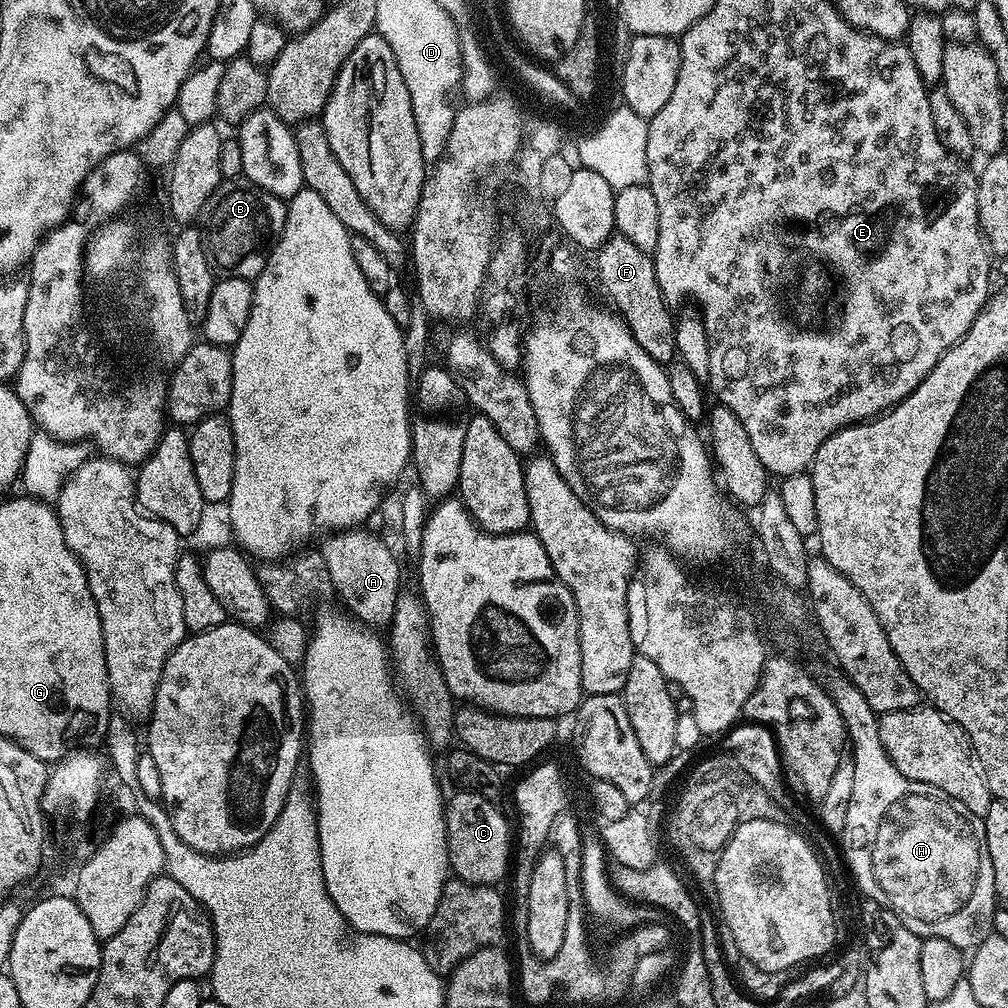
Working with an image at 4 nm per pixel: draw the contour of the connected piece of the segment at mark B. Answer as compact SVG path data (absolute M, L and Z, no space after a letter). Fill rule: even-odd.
M243 178L225 179L214 190L214 194L202 206L204 224L202 235L204 247L215 267L228 268L231 275L240 278L238 262L246 258L246 254L254 254L263 242L263 230L271 238L279 237L280 231L288 217L288 209L282 203L281 197L262 190L258 185L252 184ZM212 232L224 232L224 236L216 236L216 244L212 244ZM256 232L256 233L255 233Z

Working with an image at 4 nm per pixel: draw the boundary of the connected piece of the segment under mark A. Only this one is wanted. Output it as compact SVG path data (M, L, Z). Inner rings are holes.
M340 530L322 545L325 563L335 589L345 592L348 608L357 621L368 626L387 625L395 612L396 600L402 593L400 564L384 540L364 530Z

